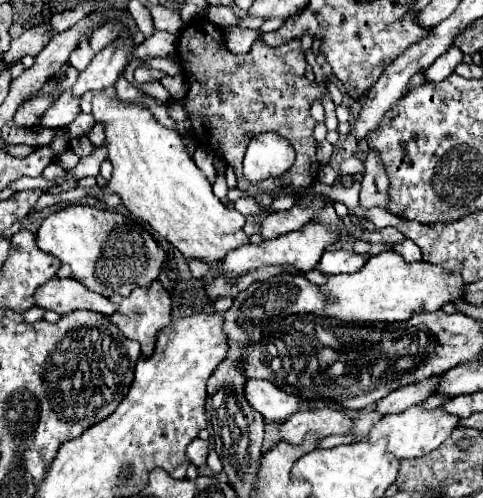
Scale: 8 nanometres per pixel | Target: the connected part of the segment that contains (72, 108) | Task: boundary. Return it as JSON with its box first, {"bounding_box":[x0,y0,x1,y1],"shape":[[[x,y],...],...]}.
{"bounding_box":[40,96,80,128],"shape":[[[60,96],[42,116],[40,124],[44,128],[60,128],[60,126],[68,126],[76,120],[76,116],[80,114],[80,100],[72,98],[72,96]]]}

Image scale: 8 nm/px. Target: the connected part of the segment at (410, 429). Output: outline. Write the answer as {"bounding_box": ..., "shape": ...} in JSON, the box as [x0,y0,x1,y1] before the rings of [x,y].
{"bounding_box":[368,406,460,458],"shape":[[[412,406],[400,414],[384,416],[368,434],[370,442],[376,442],[376,438],[386,438],[388,440],[388,450],[398,458],[420,458],[432,450],[436,450],[444,440],[450,438],[452,430],[458,426],[460,418],[444,412],[444,408],[434,408],[426,410],[424,406]]]}

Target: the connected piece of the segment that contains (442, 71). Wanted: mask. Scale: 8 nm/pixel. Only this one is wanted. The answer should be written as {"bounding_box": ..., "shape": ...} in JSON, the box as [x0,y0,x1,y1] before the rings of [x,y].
{"bounding_box":[424,48,462,82],"shape":[[[450,48],[444,56],[440,56],[440,58],[424,72],[424,76],[426,76],[428,82],[438,82],[438,80],[450,76],[450,74],[454,72],[456,64],[460,64],[460,62],[462,62],[462,52],[456,52],[456,48]]]}

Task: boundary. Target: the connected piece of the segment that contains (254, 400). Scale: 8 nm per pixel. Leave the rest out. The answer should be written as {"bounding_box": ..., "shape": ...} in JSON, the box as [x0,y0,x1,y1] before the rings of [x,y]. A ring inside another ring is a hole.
{"bounding_box":[244,380,298,422],"shape":[[[246,380],[244,396],[248,404],[268,422],[284,422],[298,412],[298,398],[286,394],[270,380]]]}

